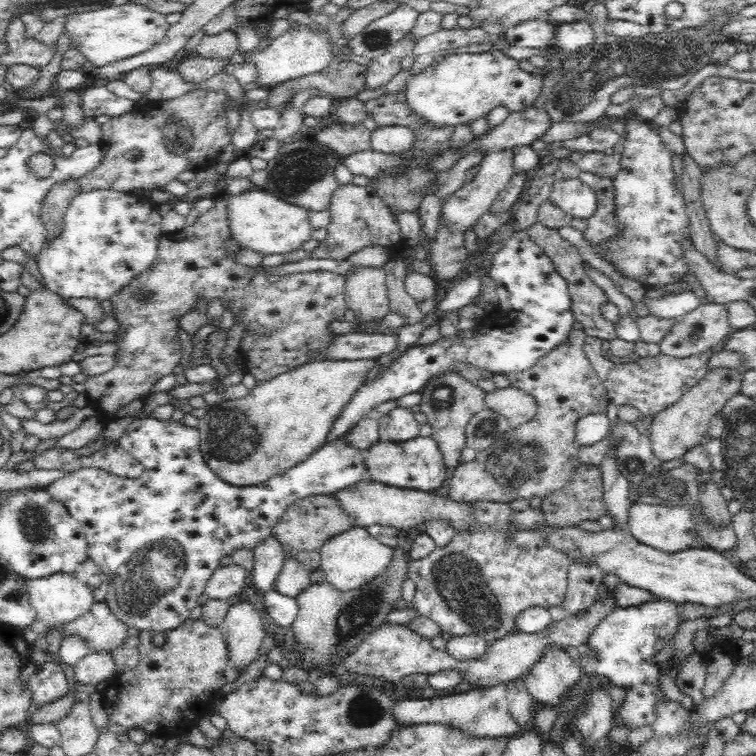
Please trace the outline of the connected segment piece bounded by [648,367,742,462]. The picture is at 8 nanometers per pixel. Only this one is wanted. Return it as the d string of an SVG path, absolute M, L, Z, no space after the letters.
M726 367L709 368L698 384L690 387L674 404L661 410L651 421L649 439L656 458L663 461L678 459L691 446L700 443L708 432L710 420L720 414L730 398L739 393L742 372Z

